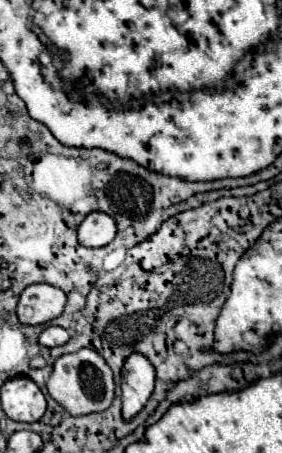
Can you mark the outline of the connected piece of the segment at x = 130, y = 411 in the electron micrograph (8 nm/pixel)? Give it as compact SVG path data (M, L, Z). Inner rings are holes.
M131 353L121 369L121 389L123 389L123 417L131 419L137 415L153 393L155 367L141 353Z

